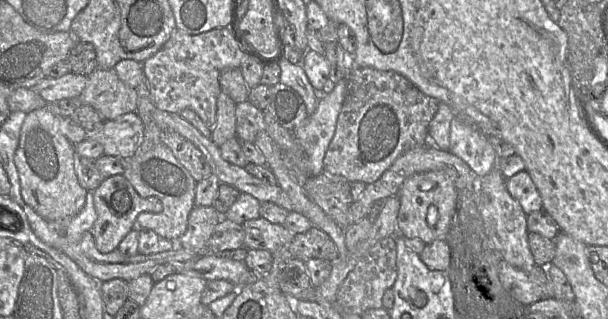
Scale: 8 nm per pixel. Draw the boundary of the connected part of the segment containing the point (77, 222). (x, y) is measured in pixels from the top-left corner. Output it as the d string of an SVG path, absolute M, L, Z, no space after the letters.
M88 191L84 208L72 218L49 221L39 216L28 204L23 206L28 221L34 234L45 244L64 252L68 246L76 245L86 232L92 230L97 219L97 213L93 201L93 191Z

